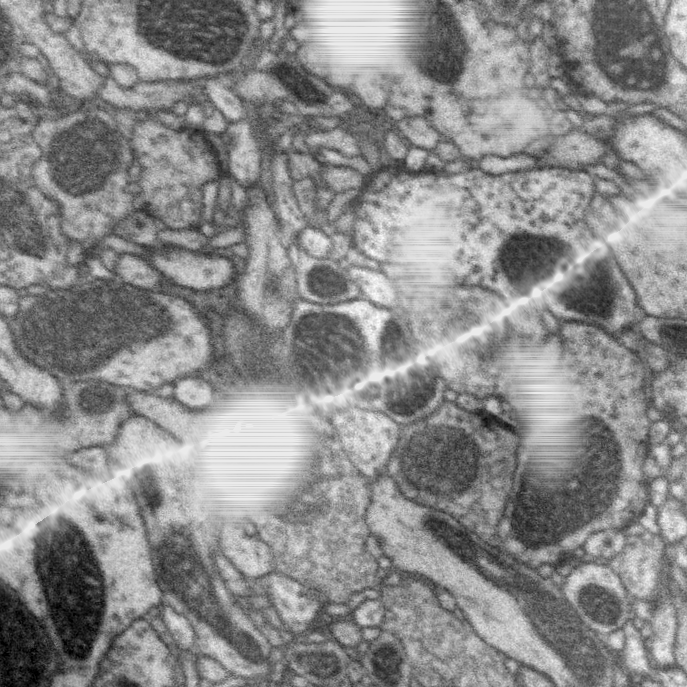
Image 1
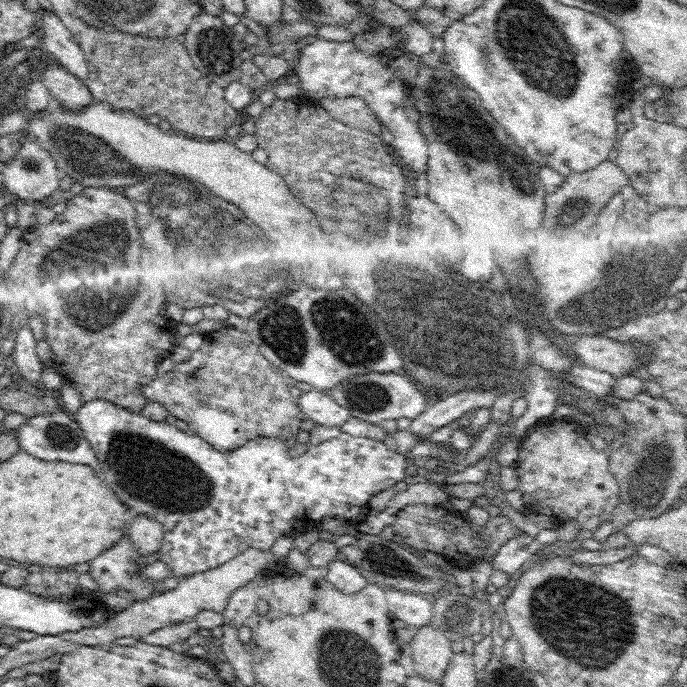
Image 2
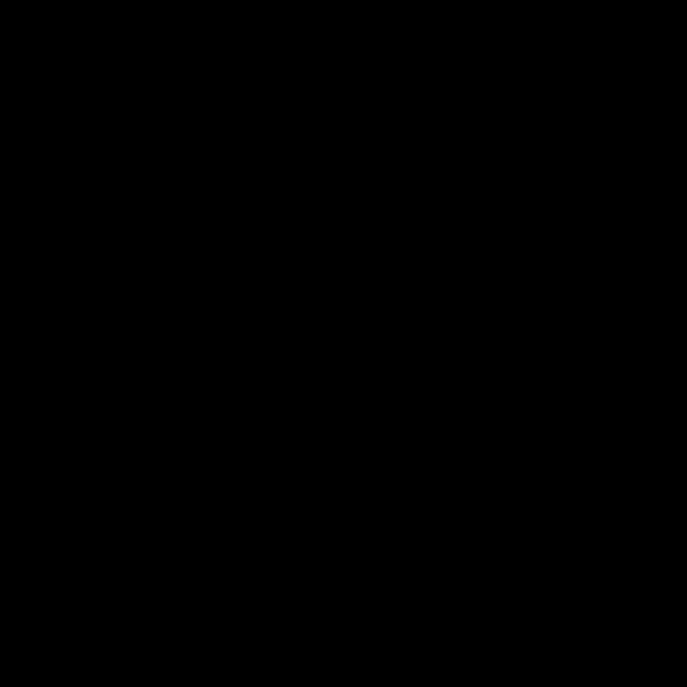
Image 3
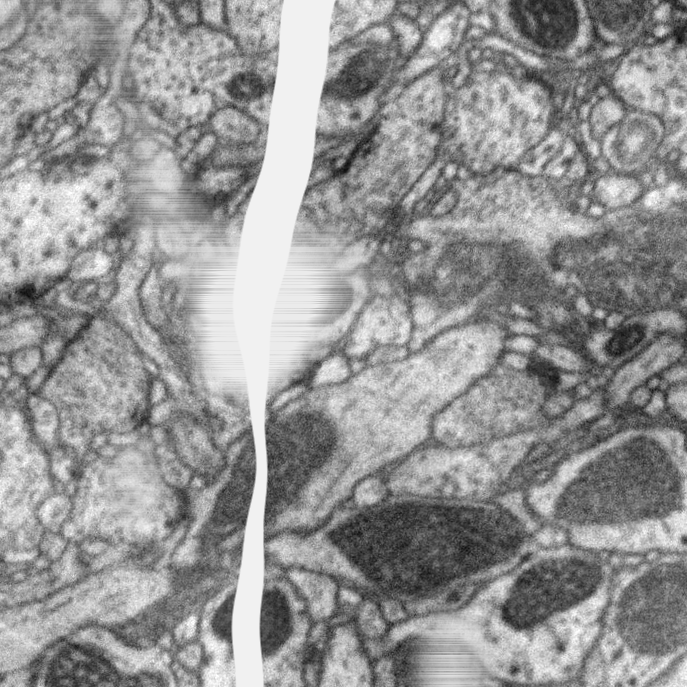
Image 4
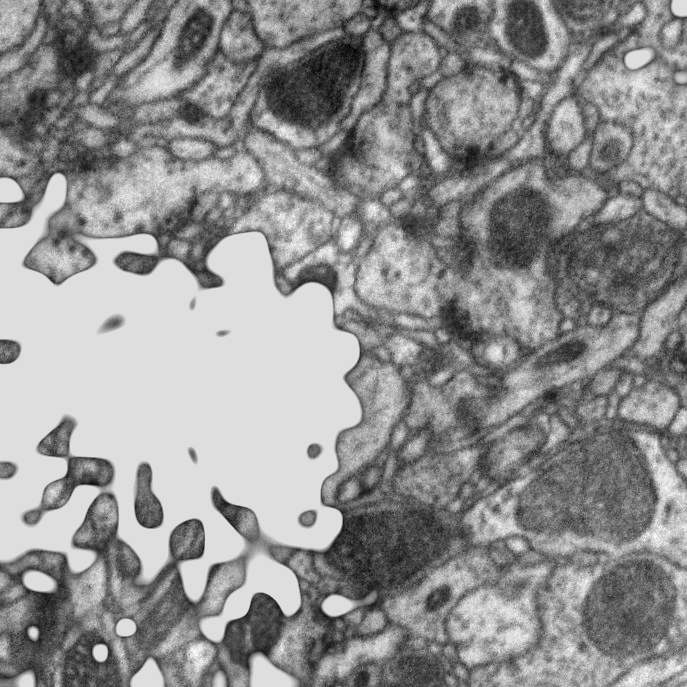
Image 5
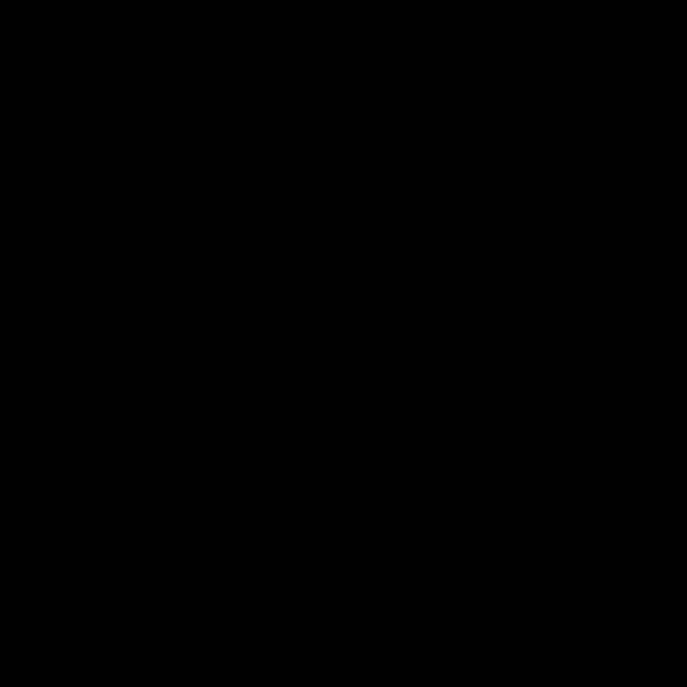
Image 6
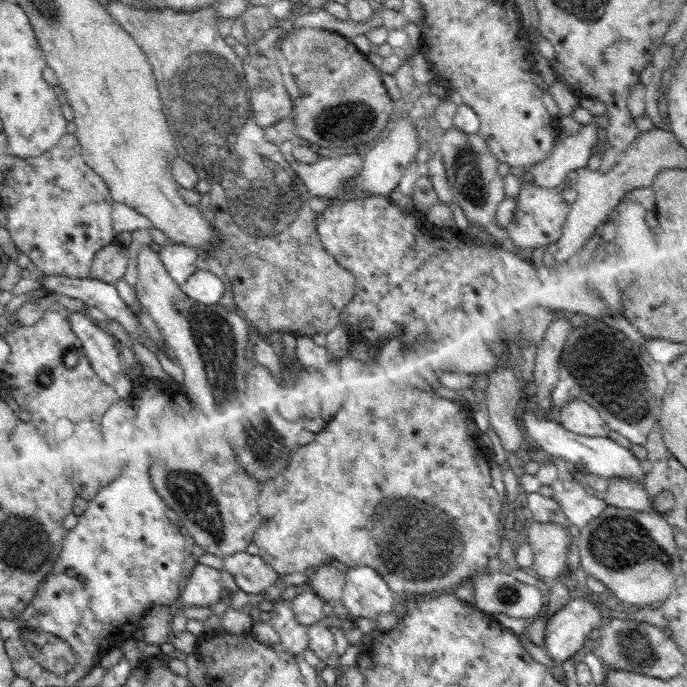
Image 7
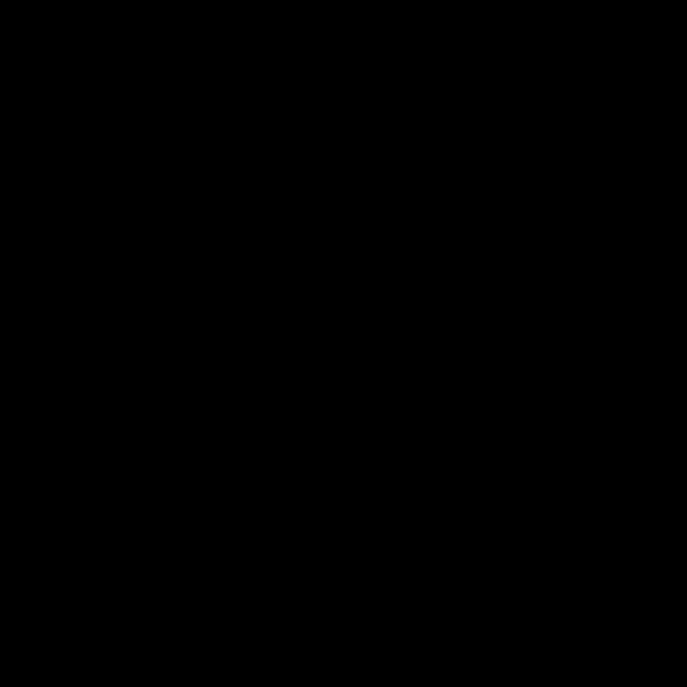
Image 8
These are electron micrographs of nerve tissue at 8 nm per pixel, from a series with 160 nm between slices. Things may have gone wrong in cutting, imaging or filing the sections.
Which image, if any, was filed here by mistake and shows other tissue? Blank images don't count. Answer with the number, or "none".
none

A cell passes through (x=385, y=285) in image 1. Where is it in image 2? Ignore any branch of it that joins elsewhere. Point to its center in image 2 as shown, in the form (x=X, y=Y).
(x=316, y=404)

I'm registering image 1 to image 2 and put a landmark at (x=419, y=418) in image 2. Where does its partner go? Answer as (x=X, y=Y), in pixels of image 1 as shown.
(x=294, y=256)

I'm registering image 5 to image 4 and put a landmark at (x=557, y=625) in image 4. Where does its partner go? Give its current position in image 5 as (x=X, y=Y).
(x=532, y=622)

